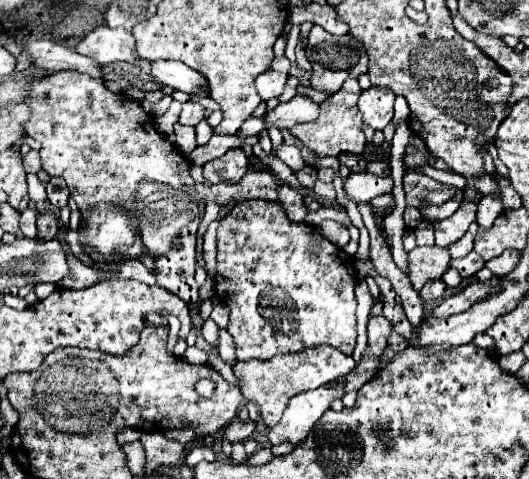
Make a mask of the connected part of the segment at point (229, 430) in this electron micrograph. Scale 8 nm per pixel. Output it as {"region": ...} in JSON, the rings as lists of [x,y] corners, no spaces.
{"region":[[[239,417],[233,419],[233,423],[229,423],[229,427],[225,427],[225,433],[223,437],[229,441],[229,443],[237,443],[237,441],[245,441],[251,433],[255,431],[255,423],[253,421],[241,421]]]}

